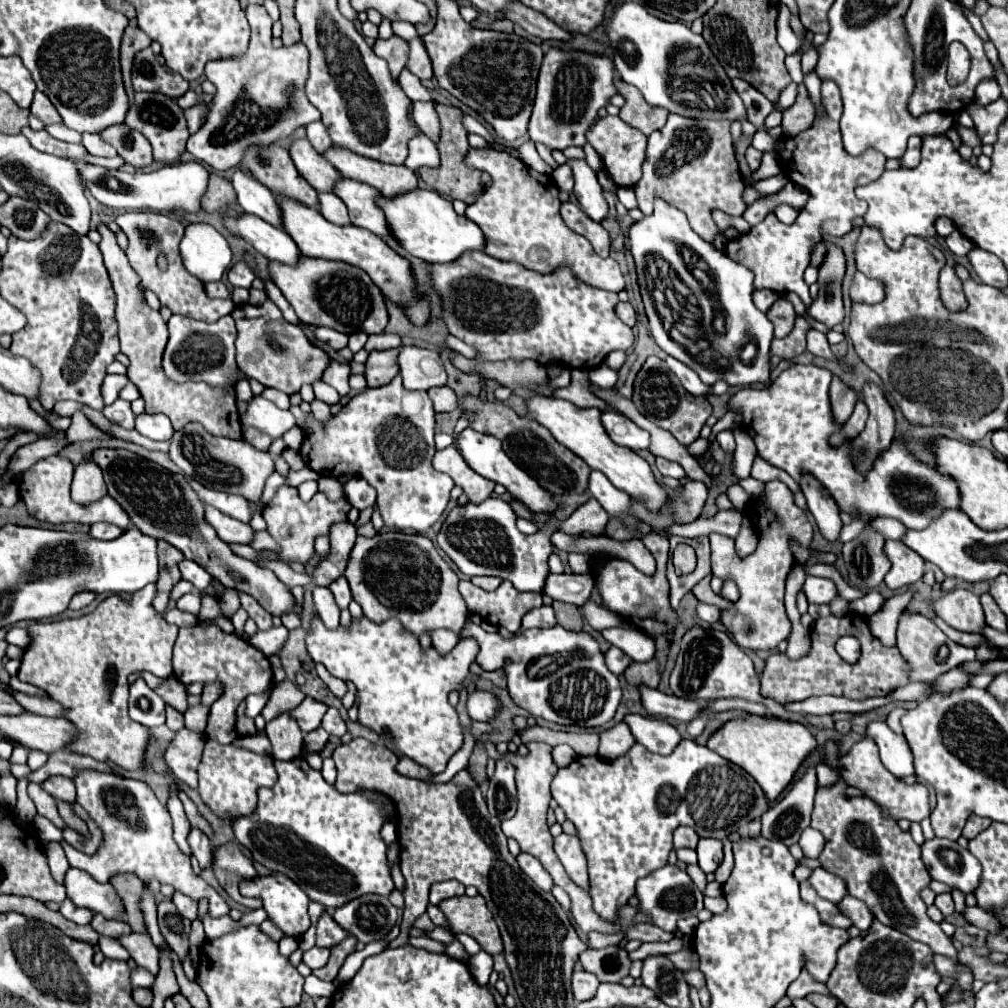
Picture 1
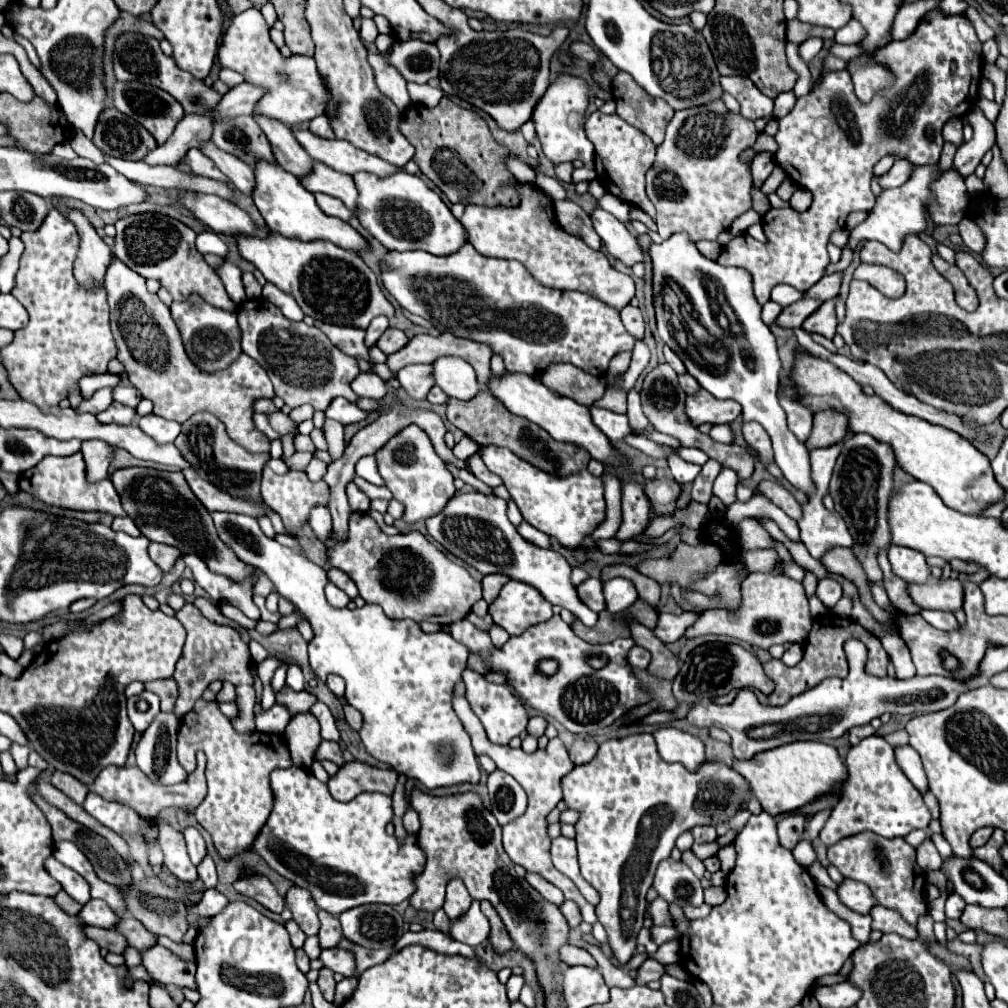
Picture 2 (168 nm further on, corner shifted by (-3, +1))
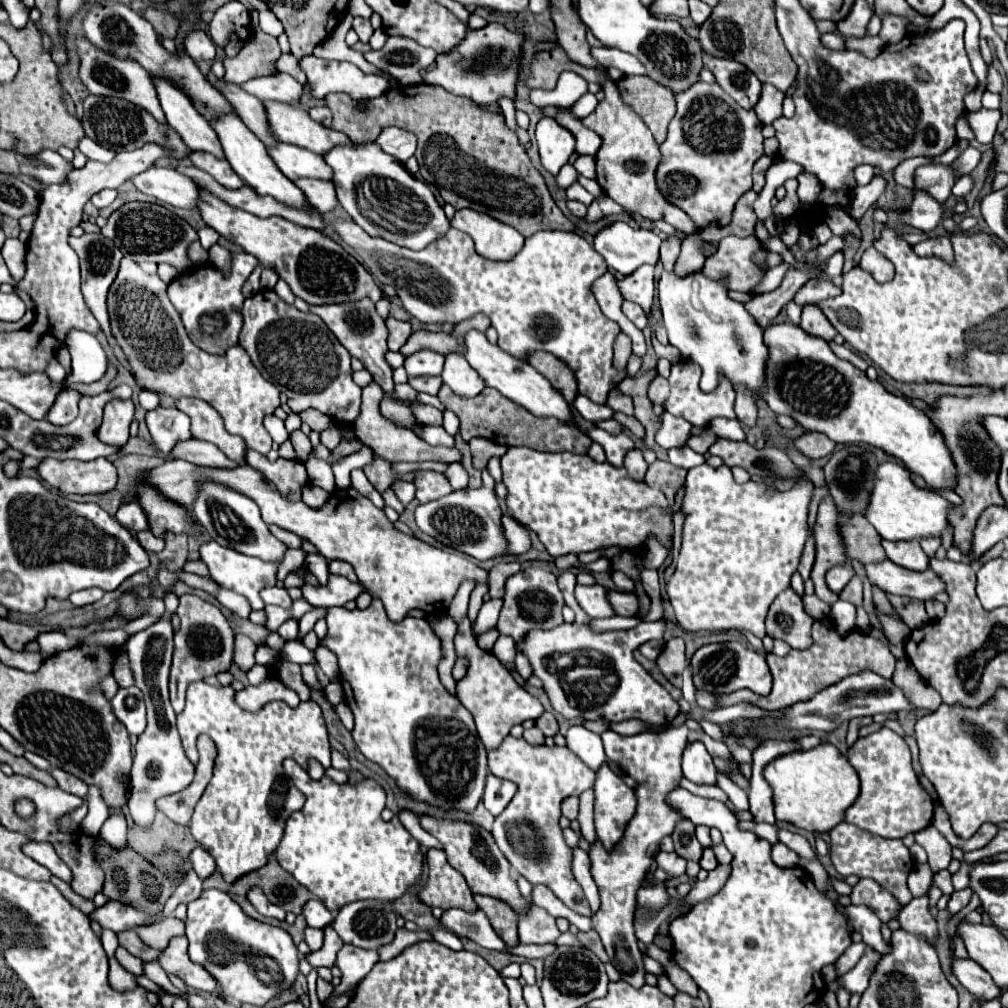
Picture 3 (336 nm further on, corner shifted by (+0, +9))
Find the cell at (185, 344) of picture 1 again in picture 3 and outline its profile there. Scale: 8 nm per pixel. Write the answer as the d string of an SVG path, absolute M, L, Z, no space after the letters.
M239 252L239 254L233 254L233 268L229 276L223 276L219 270L215 270L209 264L201 264L201 266L195 266L195 270L191 272L181 274L169 284L169 300L179 312L189 338L201 350L209 354L223 354L227 348L237 344L237 336L243 322L241 306L245 300L241 286L257 264L259 262L255 256L247 252Z

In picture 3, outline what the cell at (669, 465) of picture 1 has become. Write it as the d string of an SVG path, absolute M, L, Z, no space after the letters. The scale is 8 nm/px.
M671 448L669 450L669 462L673 466L679 466L679 468L693 468L693 466L699 466L705 462L705 458L697 452L693 452L691 448Z

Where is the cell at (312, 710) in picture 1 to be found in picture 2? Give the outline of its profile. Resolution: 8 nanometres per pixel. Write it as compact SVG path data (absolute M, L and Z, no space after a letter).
M308 712L296 714L290 720L284 736L290 746L290 754L292 754L294 764L300 768L310 768L312 762L316 760L316 750L322 742L320 726L318 726L316 718Z

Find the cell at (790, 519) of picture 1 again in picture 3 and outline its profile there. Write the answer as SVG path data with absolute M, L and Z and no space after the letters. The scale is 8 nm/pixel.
M791 586L773 600L765 620L767 636L785 640L791 648L799 650L811 646L811 624L813 618L805 614L801 596Z

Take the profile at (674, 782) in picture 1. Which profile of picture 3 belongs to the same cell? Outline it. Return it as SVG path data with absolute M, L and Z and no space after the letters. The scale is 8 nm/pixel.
M685 726L667 732L641 732L633 736L621 736L613 730L605 730L601 734L607 762L621 766L625 774L637 782L635 786L637 810L633 818L627 822L623 838L617 842L617 846L607 850L599 838L589 844L591 874L601 894L601 906L593 914L593 928L603 940L609 962L621 972L621 978L635 988L645 984L645 968L641 962L641 950L637 946L635 928L633 928L637 890L641 888L647 872L651 870L651 864L659 852L661 838L671 836L677 822L683 818L667 802L667 794L679 788L679 782L683 778L681 754L683 754L683 742L687 742L688 734L689 729Z

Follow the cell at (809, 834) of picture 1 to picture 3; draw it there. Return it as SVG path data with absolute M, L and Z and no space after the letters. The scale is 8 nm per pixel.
M881 728L875 734L859 738L847 750L847 758L859 774L861 792L845 810L845 822L881 838L905 838L907 834L915 834L931 824L933 802L919 786L911 768L911 752L899 734L889 728Z

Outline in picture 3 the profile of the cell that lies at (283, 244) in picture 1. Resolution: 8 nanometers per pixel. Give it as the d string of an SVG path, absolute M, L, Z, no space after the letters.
M153 166L153 168L133 176L131 180L137 186L137 190L141 190L143 194L155 196L157 200L171 204L175 208L195 210L201 200L199 186L193 184L191 178L177 174L177 170L173 170L173 168Z

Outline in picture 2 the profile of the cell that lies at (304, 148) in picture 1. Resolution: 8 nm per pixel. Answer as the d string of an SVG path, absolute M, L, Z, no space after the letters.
M252 114L252 118L258 122L262 132L266 134L266 138L272 146L274 160L276 160L278 166L292 172L296 178L310 172L312 158L296 142L296 138L292 136L292 130L286 124L278 122L278 120L272 120L272 118L266 118L266 116L260 116L260 114Z

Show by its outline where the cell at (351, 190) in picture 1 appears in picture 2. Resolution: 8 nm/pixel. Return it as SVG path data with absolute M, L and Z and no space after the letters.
M314 162L312 170L304 178L300 178L300 182L308 192L322 192L340 198L352 212L356 212L358 190L348 174L340 174L336 170L330 170L330 166L324 166L322 162Z

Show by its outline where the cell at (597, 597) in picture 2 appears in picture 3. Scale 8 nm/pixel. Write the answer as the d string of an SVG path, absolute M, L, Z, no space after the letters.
M607 590L607 600L613 606L617 616L635 616L639 602L633 594L625 594L625 592L617 592L617 590Z

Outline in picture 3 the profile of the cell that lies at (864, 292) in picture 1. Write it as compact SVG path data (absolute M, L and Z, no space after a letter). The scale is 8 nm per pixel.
M867 248L861 256L859 268L863 268L865 272L869 272L875 282L883 284L883 282L891 282L895 276L895 266L889 258L885 258L881 252L877 252L875 248Z

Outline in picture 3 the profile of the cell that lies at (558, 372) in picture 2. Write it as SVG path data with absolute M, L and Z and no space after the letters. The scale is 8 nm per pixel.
M535 352L529 356L529 364L537 368L557 390L561 390L569 404L573 404L573 400L579 394L577 378L573 376L573 370L563 360L559 360L549 352Z

